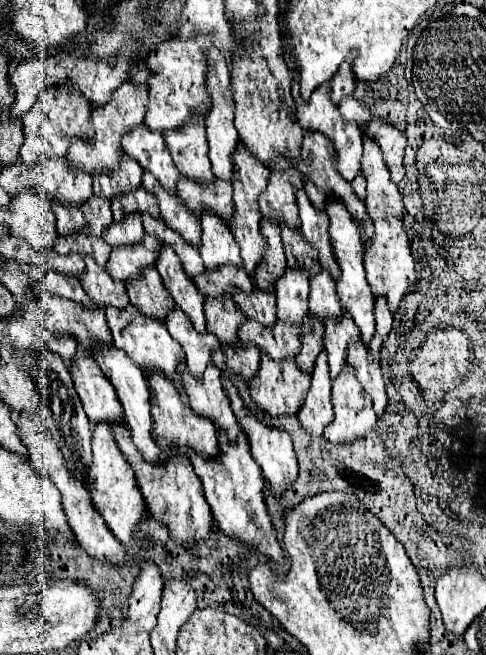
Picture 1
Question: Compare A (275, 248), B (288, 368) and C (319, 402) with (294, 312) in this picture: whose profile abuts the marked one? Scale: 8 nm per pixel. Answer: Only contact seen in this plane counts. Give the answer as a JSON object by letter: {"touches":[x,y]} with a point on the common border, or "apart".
{"A":{"touches":[279,276]},"B":"apart","C":"apart"}

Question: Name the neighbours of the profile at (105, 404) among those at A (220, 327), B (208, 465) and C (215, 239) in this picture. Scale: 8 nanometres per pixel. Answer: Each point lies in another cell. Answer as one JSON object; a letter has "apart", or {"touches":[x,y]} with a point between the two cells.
{"A":"apart","B":"apart","C":"apart"}

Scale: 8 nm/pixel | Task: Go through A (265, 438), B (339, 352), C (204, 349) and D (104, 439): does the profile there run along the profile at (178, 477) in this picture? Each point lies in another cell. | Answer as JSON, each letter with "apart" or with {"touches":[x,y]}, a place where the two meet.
{"A":"apart","B":"apart","C":"apart","D":{"touches":[131,468]}}

